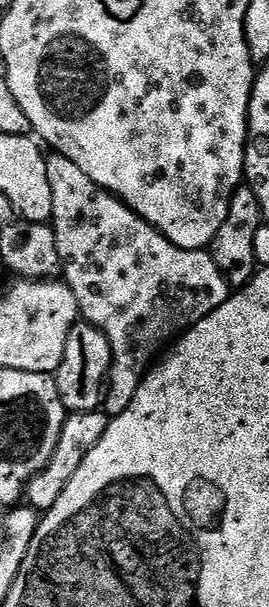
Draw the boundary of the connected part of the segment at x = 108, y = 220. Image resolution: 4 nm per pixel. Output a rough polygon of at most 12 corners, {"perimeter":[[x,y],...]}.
{"perimeter":[[75,161],[45,164],[112,417],[231,288]]}

